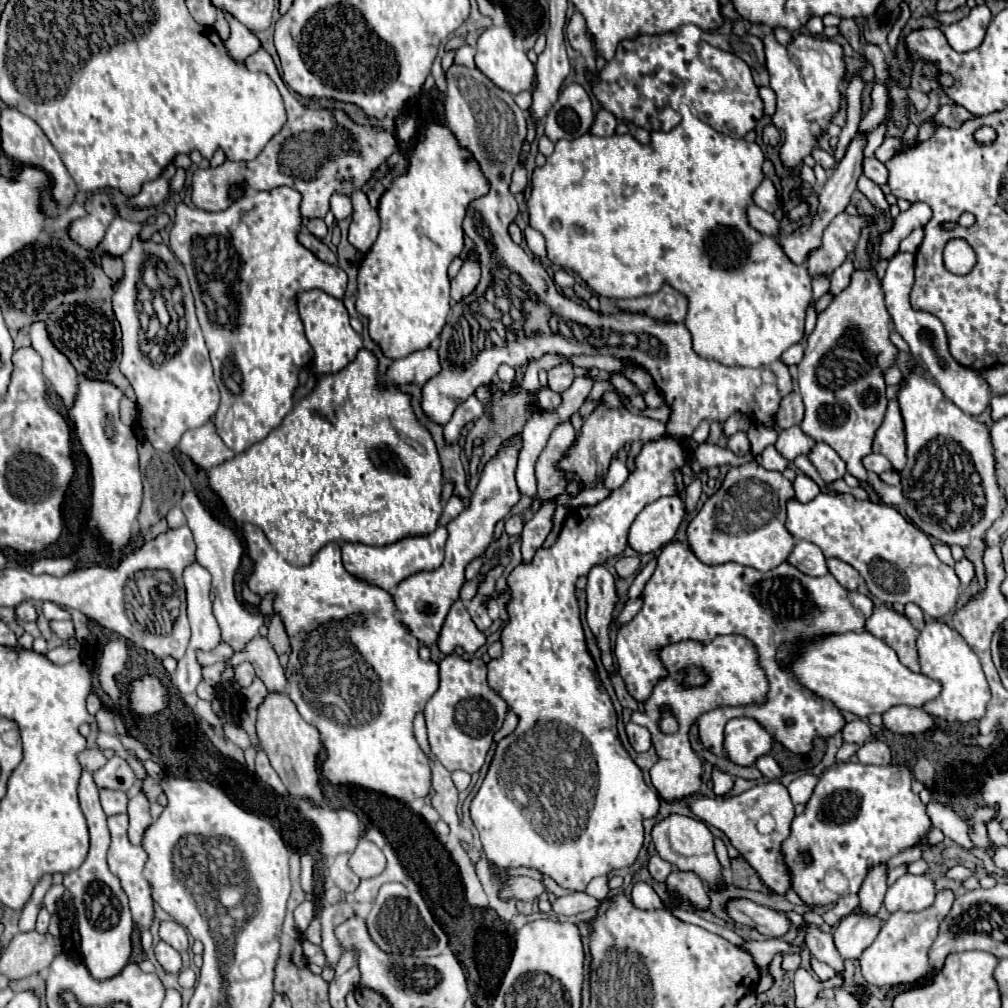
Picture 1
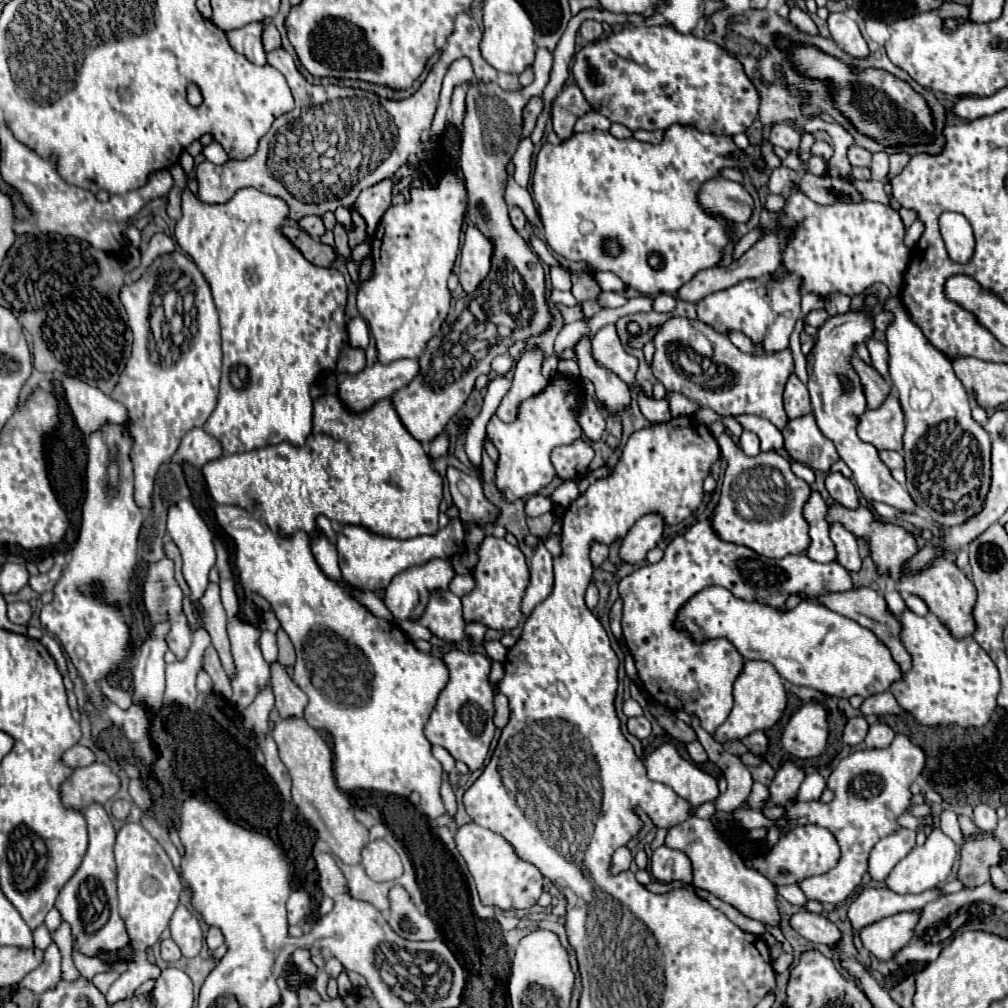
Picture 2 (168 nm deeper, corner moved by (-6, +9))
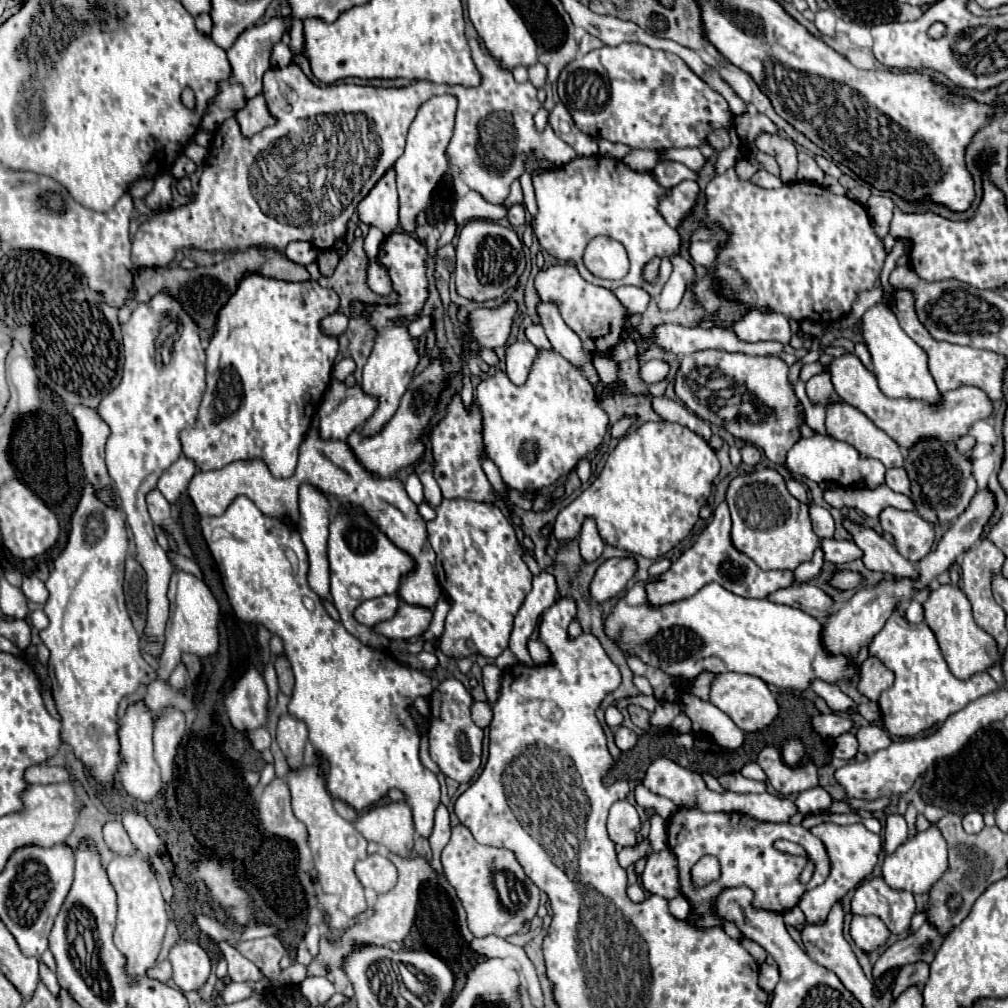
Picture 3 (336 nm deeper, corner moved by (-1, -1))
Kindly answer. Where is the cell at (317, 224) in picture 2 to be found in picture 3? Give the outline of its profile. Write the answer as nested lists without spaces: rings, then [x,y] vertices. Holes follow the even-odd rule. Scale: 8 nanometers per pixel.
[[[295,241],[295,243],[289,243],[287,249],[285,249],[285,257],[293,263],[299,263],[303,267],[307,267],[309,263],[315,261],[317,257],[317,249],[313,249],[309,243],[303,243],[303,241]]]

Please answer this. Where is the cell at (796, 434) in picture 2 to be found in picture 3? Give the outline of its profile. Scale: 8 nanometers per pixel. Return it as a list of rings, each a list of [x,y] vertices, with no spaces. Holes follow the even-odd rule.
[[[819,433],[809,439],[799,439],[787,453],[785,465],[793,475],[799,473],[801,477],[811,479],[815,483],[829,481],[841,487],[867,487],[867,489],[877,489],[879,485],[885,483],[885,465],[881,461],[863,457],[849,443],[843,443],[831,437],[823,437]]]

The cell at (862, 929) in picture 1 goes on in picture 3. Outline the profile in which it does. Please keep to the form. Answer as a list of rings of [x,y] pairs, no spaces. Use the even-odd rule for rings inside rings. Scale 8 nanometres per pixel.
[[[873,877],[857,887],[851,901],[851,912],[853,915],[877,915],[893,935],[901,935],[915,913],[915,901],[913,893],[891,889],[883,877]]]

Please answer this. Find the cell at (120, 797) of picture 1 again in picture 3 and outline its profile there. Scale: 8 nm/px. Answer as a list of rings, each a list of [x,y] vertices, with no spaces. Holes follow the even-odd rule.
[[[109,821],[109,823],[103,827],[103,835],[105,835],[107,847],[109,847],[115,855],[129,857],[129,855],[133,853],[131,841],[129,841],[129,837],[127,837],[121,821]]]

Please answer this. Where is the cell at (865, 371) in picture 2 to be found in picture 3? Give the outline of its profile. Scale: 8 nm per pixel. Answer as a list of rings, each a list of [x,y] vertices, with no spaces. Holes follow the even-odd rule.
[[[823,353],[819,361],[827,367],[837,395],[849,405],[857,407],[869,419],[873,419],[873,423],[877,423],[877,427],[883,429],[903,449],[911,449],[925,439],[953,443],[955,439],[967,435],[971,423],[987,419],[993,411],[987,395],[977,387],[959,387],[955,391],[947,391],[941,395],[941,405],[929,405],[919,399],[889,399],[881,393],[875,375],[853,353],[843,353],[841,357],[831,357]]]

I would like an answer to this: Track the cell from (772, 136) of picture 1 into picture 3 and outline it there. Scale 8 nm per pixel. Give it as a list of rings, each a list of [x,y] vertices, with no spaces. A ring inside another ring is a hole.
[[[763,131],[757,135],[757,139],[753,143],[759,151],[777,159],[779,169],[781,169],[779,179],[783,183],[793,183],[797,179],[795,177],[797,175],[797,149],[789,139],[777,135],[777,133],[765,133]]]

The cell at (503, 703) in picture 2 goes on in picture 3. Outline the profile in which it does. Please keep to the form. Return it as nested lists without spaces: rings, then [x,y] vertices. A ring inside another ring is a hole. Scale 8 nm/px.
[[[473,703],[471,705],[471,719],[473,723],[477,723],[479,727],[487,727],[493,719],[493,713],[491,713],[491,705],[489,703]]]

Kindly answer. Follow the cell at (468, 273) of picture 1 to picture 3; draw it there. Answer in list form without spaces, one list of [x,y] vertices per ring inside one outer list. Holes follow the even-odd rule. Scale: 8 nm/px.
[[[473,219],[463,225],[457,241],[457,267],[455,267],[455,283],[457,293],[461,297],[477,303],[499,299],[515,289],[523,271],[525,271],[523,243],[513,229],[487,219]]]

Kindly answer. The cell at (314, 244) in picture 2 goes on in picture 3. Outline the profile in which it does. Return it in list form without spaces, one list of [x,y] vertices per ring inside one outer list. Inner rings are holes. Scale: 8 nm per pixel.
[[[249,247],[249,251],[239,251],[231,257],[225,257],[221,263],[211,265],[211,267],[195,267],[195,269],[181,269],[181,267],[169,267],[169,269],[141,269],[135,275],[135,299],[137,303],[147,303],[153,299],[153,295],[165,291],[171,297],[175,297],[183,309],[189,313],[189,317],[197,323],[199,327],[199,337],[203,345],[209,343],[219,311],[225,307],[229,297],[237,291],[239,281],[249,275],[249,273],[259,273],[263,277],[273,277],[281,281],[307,281],[309,273],[305,267],[291,263],[283,255],[273,255],[273,251],[261,251],[257,247]]]

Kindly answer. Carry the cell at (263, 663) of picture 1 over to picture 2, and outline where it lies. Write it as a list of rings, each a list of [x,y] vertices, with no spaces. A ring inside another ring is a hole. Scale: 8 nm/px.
[[[278,661],[270,663],[270,685],[276,697],[276,709],[280,717],[302,717],[304,707],[306,707],[306,693],[298,689],[298,685],[292,681],[288,675],[286,667],[280,665]]]

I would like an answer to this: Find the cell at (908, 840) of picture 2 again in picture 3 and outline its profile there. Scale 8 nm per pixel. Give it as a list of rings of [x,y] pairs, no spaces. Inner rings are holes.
[[[891,813],[885,821],[885,851],[895,851],[907,839],[907,823],[903,815]]]

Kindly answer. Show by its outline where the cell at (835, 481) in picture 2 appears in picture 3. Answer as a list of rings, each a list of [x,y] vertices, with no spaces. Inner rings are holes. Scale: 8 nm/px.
[[[845,519],[845,529],[851,533],[853,541],[863,549],[863,563],[867,569],[889,573],[899,579],[919,579],[917,567],[909,563],[905,557],[901,557],[895,551],[895,547],[889,541],[885,541],[875,529],[857,525],[849,519]]]

